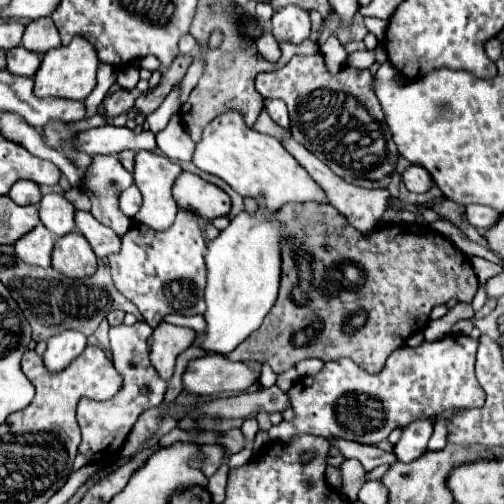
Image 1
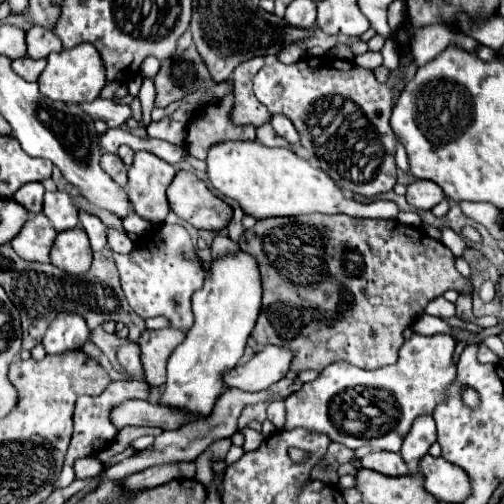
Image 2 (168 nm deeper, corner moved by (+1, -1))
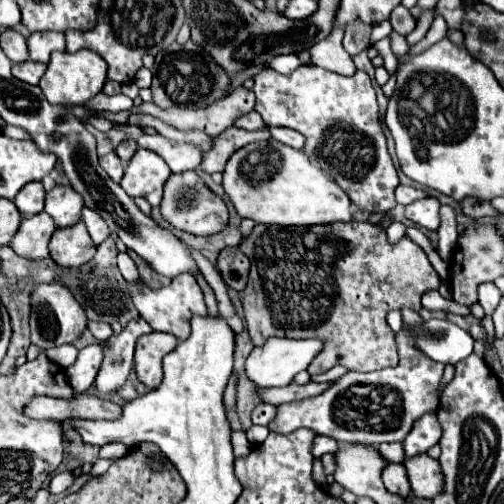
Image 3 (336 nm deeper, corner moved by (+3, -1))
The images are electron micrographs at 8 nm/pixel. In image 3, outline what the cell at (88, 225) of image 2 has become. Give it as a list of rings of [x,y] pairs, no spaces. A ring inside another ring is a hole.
[[[84,208],[82,210],[82,222],[88,226],[88,232],[94,240],[94,244],[100,244],[106,236],[108,236],[108,226],[106,222],[100,218],[100,214],[96,214],[94,210],[90,208]]]

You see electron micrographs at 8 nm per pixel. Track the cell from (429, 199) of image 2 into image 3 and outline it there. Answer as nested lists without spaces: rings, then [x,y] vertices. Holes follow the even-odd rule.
[[[436,198],[416,200],[410,206],[406,206],[406,218],[426,230],[438,230],[440,226],[438,208],[440,208],[440,202]]]

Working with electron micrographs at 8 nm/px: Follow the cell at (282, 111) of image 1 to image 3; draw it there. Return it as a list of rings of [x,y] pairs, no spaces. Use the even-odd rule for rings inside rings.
[[[270,128],[270,134],[272,134],[274,140],[288,144],[292,148],[300,148],[300,150],[304,148],[304,142],[306,142],[306,138],[300,132],[290,130],[290,128]]]

